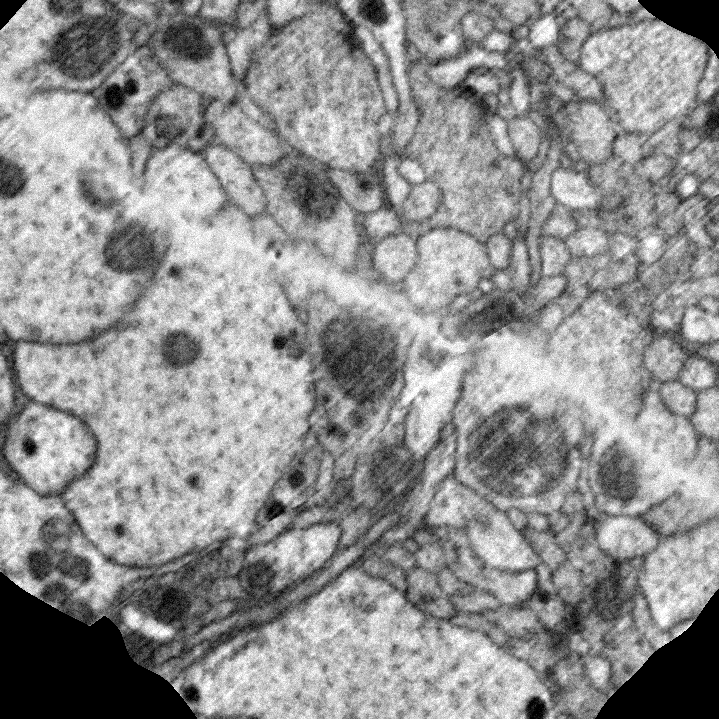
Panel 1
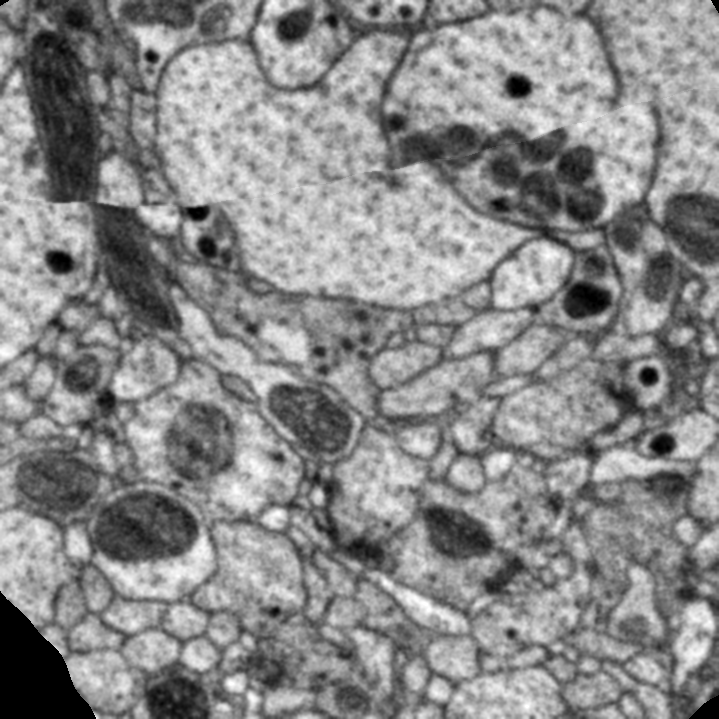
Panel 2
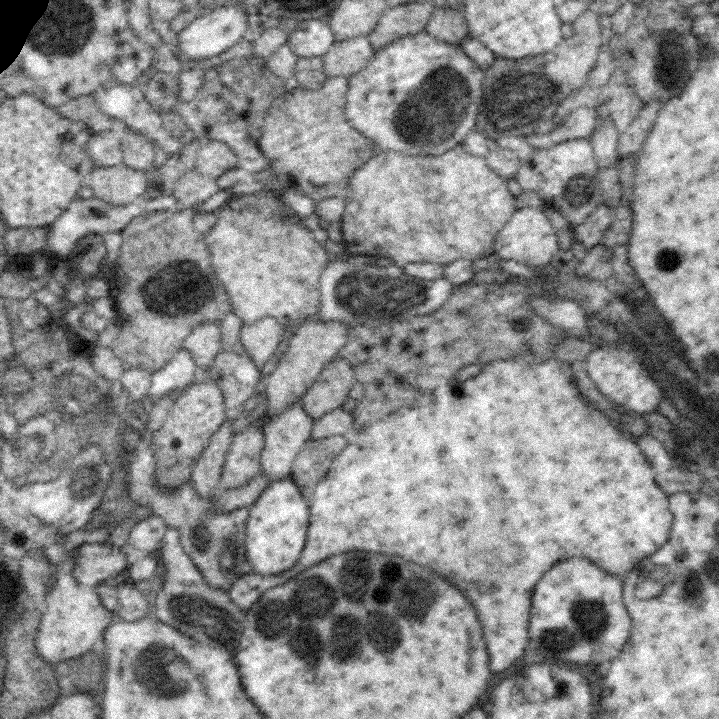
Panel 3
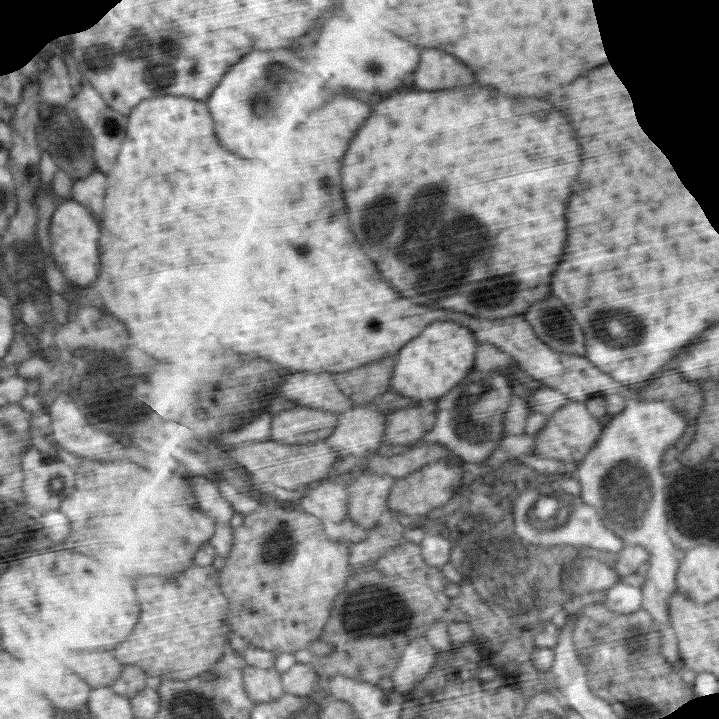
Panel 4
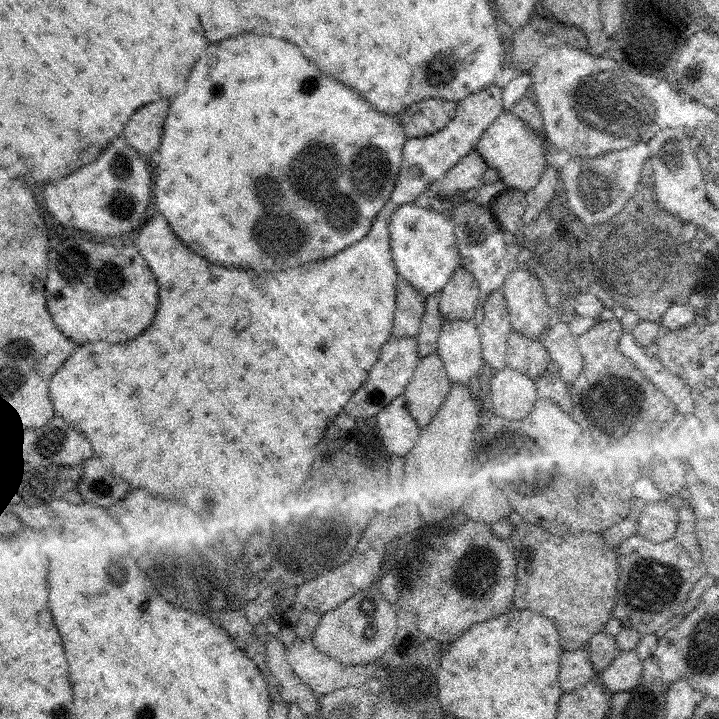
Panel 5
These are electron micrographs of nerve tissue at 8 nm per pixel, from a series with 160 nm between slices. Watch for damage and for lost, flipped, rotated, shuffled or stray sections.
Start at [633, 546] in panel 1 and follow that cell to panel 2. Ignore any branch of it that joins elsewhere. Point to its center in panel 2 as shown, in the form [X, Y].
[78, 552]

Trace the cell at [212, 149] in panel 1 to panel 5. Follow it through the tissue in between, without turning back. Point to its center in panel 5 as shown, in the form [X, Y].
[460, 349]

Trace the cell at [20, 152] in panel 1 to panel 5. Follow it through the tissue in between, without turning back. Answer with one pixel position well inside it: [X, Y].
[260, 129]

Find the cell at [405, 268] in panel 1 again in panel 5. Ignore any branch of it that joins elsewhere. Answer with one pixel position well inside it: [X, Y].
[513, 396]

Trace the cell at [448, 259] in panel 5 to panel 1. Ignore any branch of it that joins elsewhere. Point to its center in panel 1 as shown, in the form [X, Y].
[176, 175]

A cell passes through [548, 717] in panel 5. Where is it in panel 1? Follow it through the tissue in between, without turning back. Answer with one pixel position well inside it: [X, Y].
[634, 463]

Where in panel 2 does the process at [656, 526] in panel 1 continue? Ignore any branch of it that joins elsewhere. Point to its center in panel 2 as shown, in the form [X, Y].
[70, 608]

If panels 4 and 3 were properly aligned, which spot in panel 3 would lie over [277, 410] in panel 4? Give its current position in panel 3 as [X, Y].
[364, 366]

